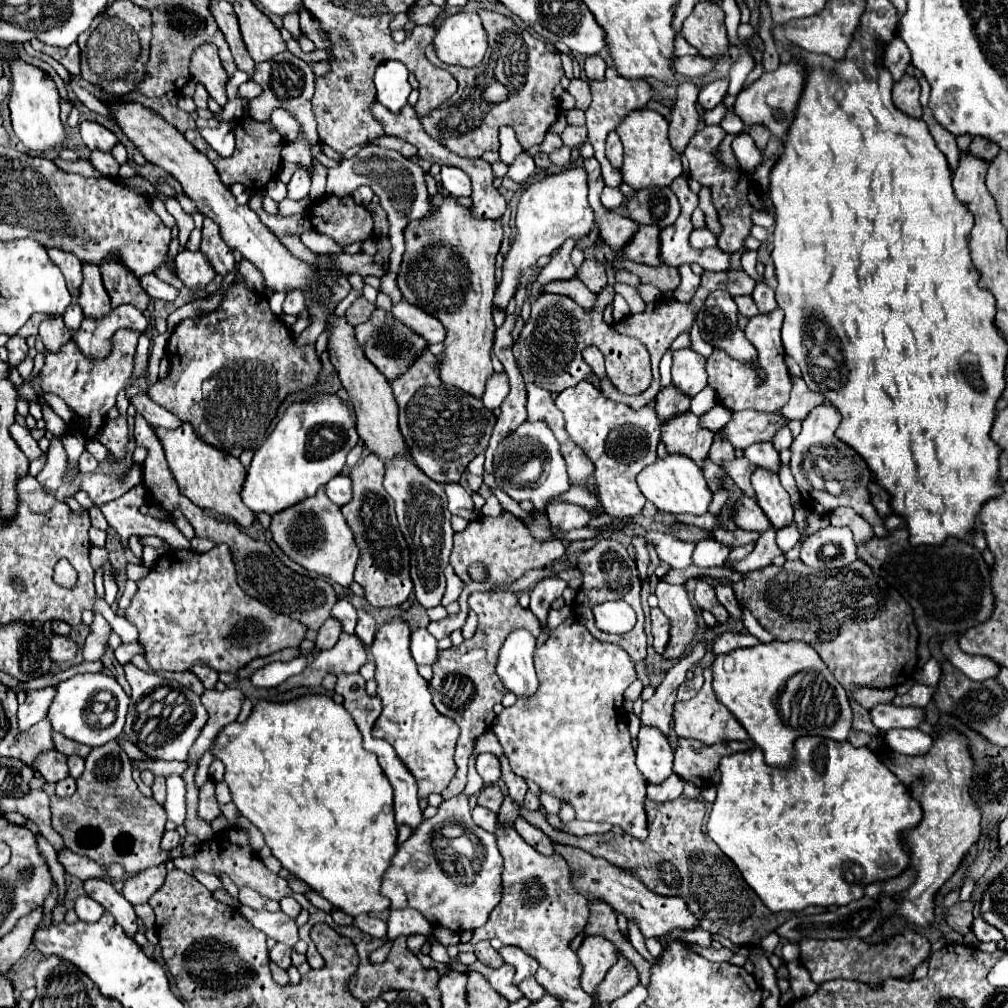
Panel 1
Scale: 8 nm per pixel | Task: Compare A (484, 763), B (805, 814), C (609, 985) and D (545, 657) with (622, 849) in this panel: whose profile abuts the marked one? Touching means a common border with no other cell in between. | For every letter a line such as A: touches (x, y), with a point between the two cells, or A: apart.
A: touches (500, 767)
B: touches (743, 878)
C: apart
D: touches (646, 825)

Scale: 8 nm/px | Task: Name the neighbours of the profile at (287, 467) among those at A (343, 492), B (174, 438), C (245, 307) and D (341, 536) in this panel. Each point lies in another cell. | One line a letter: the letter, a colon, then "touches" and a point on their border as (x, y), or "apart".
A: touches (333, 477)
B: touches (241, 495)
C: touches (262, 444)
D: touches (299, 501)

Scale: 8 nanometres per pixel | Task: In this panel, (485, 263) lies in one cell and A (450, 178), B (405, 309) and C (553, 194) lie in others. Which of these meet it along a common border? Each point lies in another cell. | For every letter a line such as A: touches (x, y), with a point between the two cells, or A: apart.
A: touches (448, 193)
B: touches (428, 313)
C: touches (494, 296)

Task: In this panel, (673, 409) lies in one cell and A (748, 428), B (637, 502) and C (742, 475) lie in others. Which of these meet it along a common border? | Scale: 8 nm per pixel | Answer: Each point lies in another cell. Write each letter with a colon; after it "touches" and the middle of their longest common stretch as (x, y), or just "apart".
A: apart
B: touches (657, 418)
C: apart

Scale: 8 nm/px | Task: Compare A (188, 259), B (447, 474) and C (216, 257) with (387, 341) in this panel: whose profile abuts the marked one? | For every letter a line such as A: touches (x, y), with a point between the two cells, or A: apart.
A: apart
B: touches (409, 367)
C: apart

